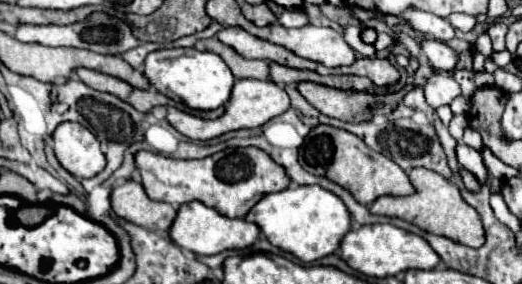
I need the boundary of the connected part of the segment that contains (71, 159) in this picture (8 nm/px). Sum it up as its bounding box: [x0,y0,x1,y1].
[52,122,106,178]

